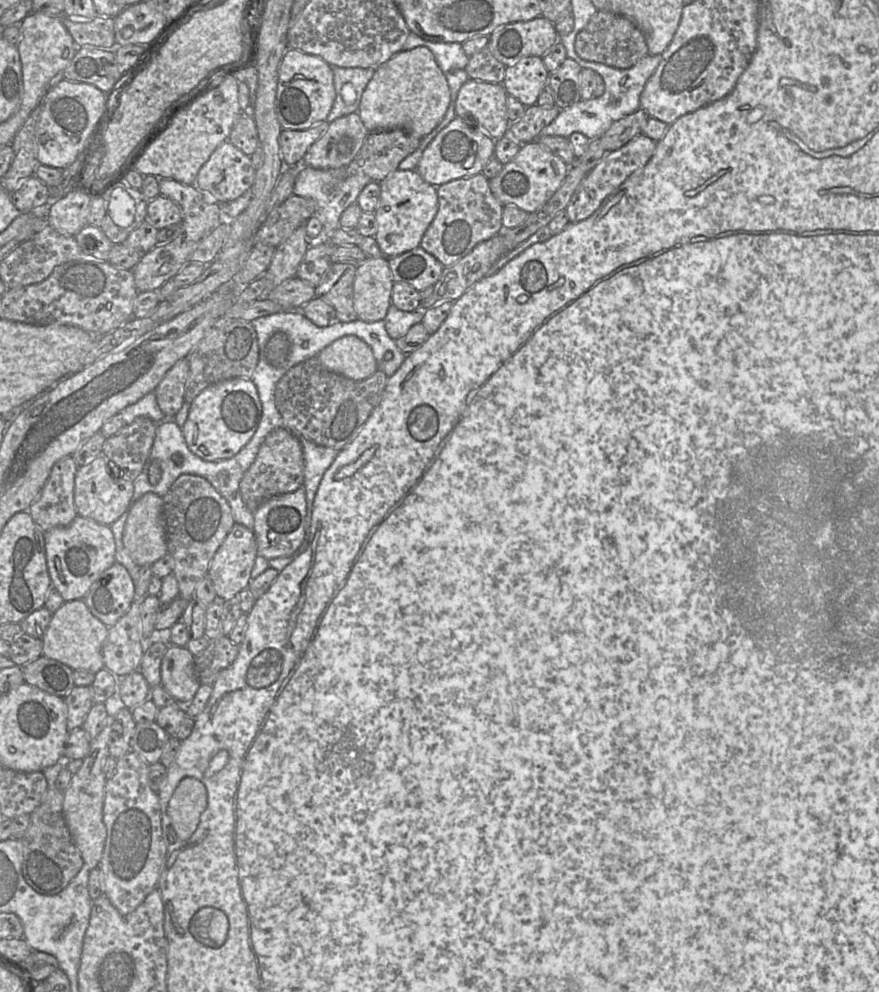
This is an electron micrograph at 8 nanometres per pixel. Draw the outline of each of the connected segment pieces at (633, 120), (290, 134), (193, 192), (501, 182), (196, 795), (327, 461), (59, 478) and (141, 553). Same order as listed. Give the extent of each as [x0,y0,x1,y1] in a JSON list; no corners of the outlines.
[[600,109,649,152],[280,121,329,166],[132,176,225,292],[489,141,569,214],[168,777,206,840],[298,438,338,540],[28,456,78,532],[122,492,168,567]]

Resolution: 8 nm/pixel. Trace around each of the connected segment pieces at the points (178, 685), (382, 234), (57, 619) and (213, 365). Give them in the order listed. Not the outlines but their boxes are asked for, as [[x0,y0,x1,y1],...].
[[161,647,200,703],[374,169,439,258],[42,599,108,674],[184,320,259,404]]

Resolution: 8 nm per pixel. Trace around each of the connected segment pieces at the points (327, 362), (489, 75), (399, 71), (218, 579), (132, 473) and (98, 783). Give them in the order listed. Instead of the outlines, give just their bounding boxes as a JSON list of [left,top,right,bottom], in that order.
[[317,335,378,380],[466,45,506,83],[358,46,450,138],[208,523,257,600],[102,417,158,482],[63,724,111,869]]

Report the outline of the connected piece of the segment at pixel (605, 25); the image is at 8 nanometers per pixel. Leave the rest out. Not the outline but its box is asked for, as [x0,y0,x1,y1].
[575,10,649,69]

